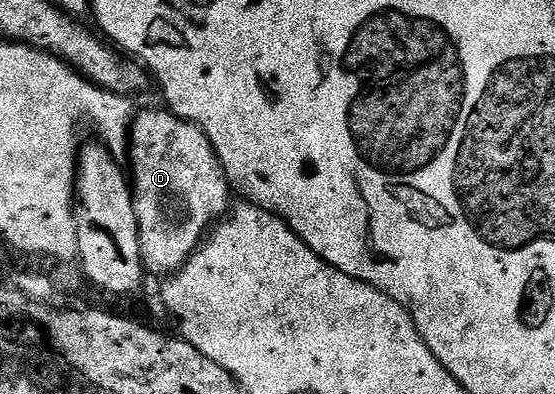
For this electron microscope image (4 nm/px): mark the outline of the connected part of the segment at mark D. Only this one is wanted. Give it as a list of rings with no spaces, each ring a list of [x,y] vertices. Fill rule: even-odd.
[[[168,110],[138,111],[133,117],[129,133],[128,159],[133,159],[131,187],[135,218],[139,222],[141,257],[150,273],[178,272],[201,247],[207,233],[230,211],[231,189],[223,166],[211,146],[205,131],[192,120],[181,120]]]

